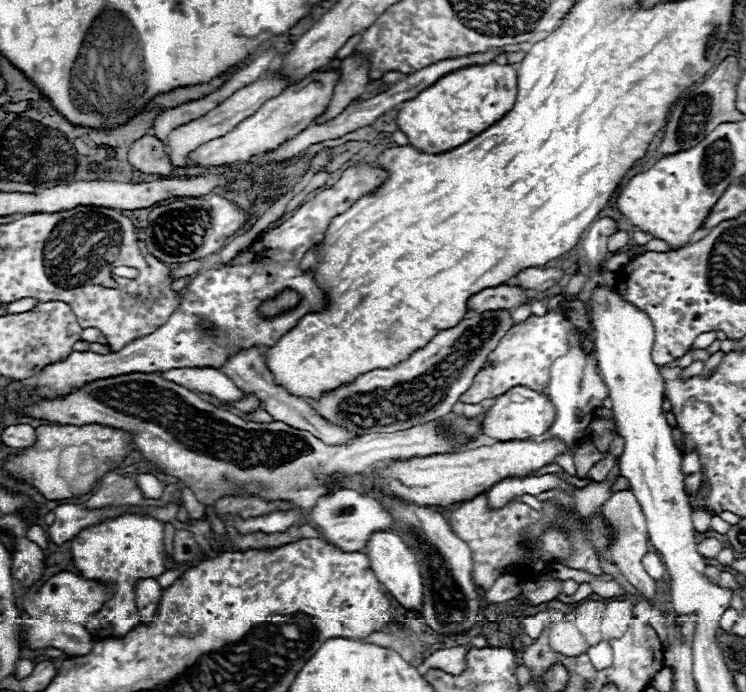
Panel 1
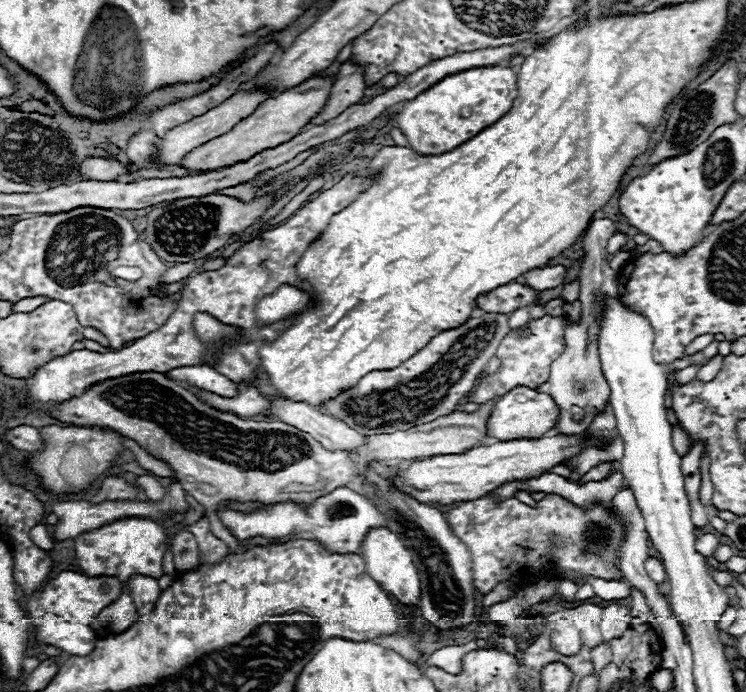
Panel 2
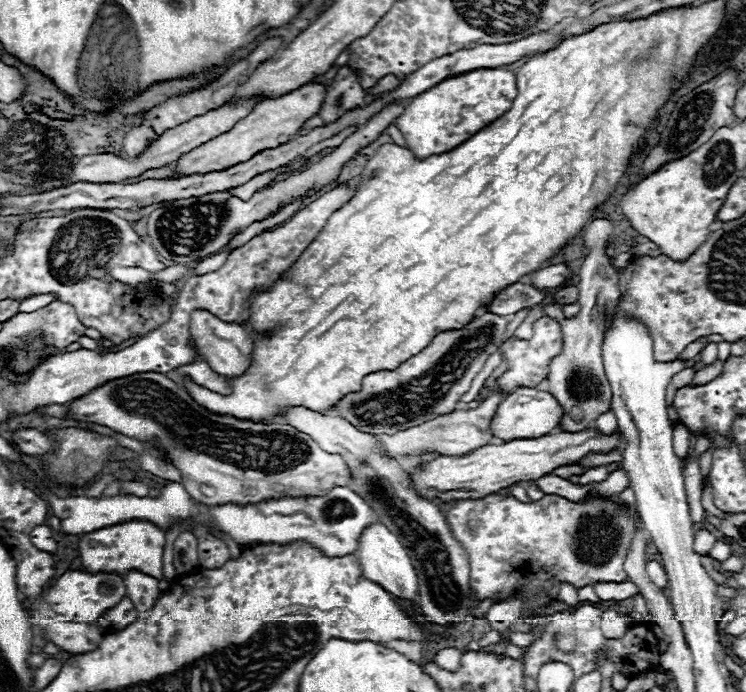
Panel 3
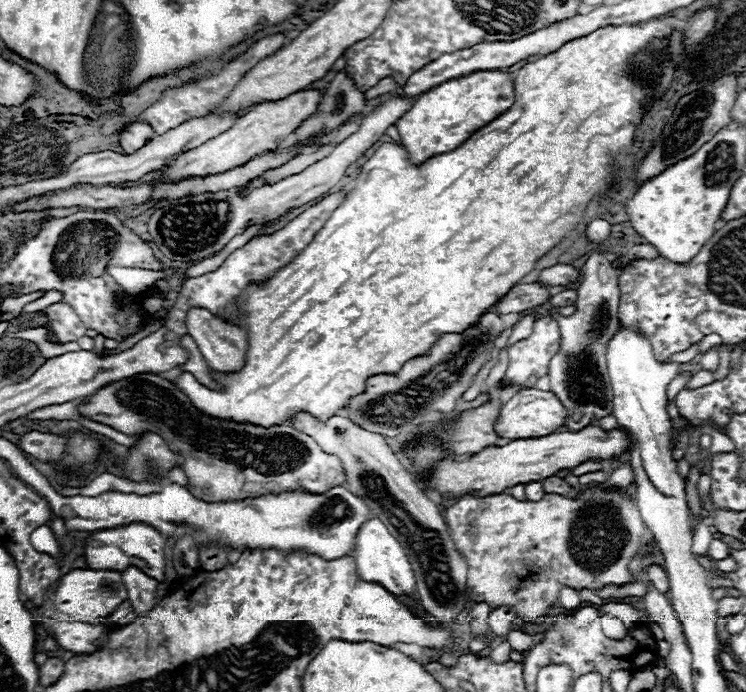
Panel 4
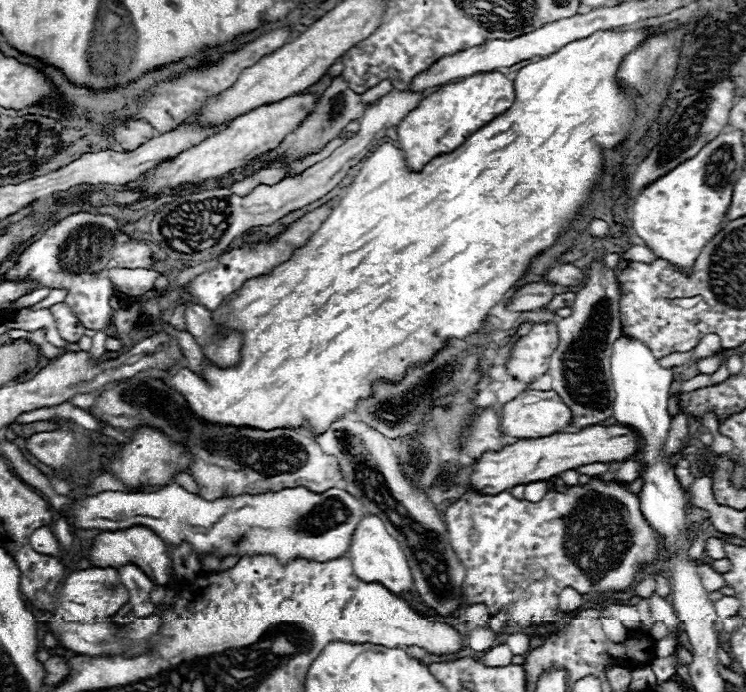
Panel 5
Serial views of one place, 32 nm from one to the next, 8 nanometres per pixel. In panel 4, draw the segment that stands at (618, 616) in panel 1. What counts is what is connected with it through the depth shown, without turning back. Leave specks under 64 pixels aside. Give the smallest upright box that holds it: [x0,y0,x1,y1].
[602,614,628,640]

